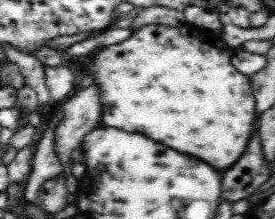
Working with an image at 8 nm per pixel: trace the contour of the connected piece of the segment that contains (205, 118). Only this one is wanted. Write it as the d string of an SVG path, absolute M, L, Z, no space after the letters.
M160 24L140 27L132 36L126 38L126 40L102 47L97 54L91 55L86 72L92 76L92 82L98 89L98 100L102 114L100 126L119 128L128 132L142 132L148 138L156 140L156 142L162 142L162 144L166 144L166 146L170 146L174 150L192 154L192 156L196 156L200 160L210 162L212 166L220 168L220 171L225 171L244 152L244 146L246 146L248 136L250 136L250 130L252 130L252 120L254 120L255 114L255 98L251 89L249 75L238 72L231 65L231 56L228 56L230 50L228 48L226 50L216 50L212 44L206 42L208 40L206 36L210 36L210 34L202 34L200 38L196 38L196 34L202 34L202 32L200 32L200 27L196 27L195 25L182 25L180 28L172 28L171 26Z

